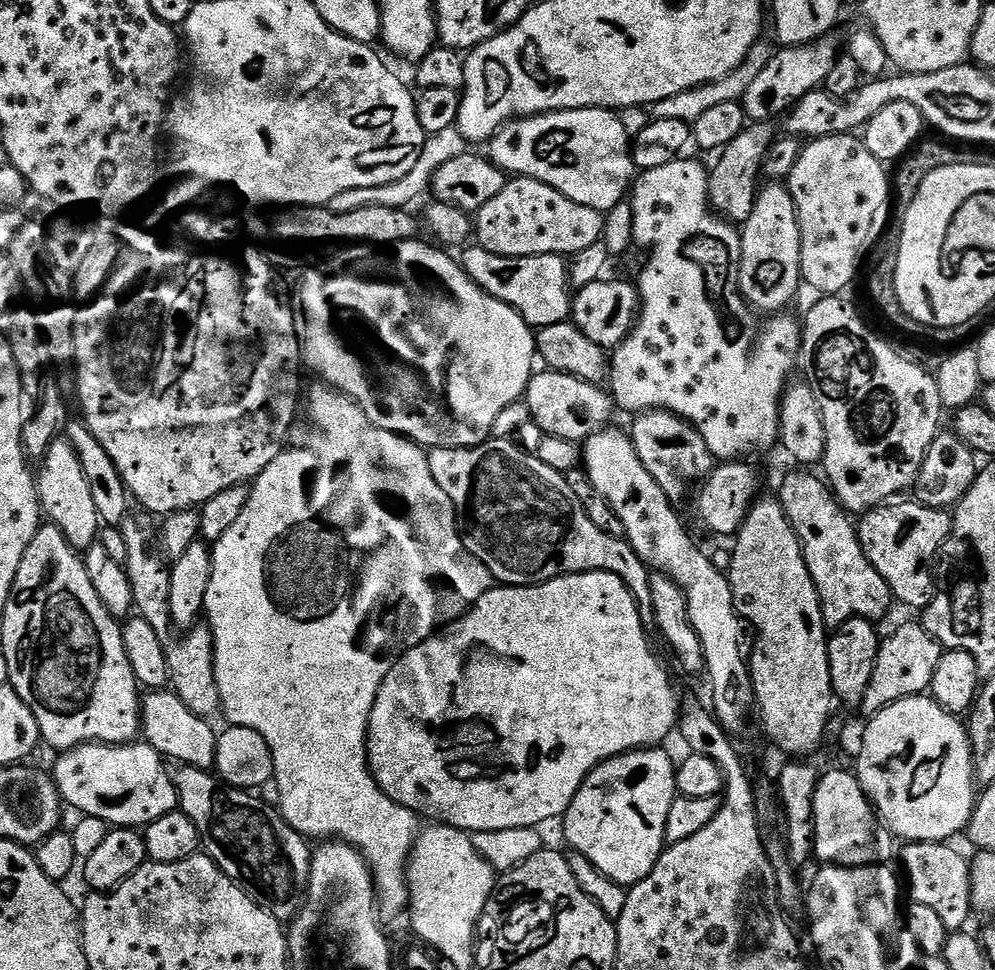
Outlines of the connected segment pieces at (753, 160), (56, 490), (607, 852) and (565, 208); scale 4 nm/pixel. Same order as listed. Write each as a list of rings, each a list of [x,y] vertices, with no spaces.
[[[752,122],[734,138],[719,153],[716,165],[711,165],[710,175],[708,177],[708,202],[719,215],[733,225],[743,225],[745,220],[750,218],[754,210],[758,183],[756,179],[760,176],[760,167],[764,164],[764,159],[768,156],[768,147],[772,144],[776,132],[771,123]]]
[[[56,439],[49,446],[39,468],[36,493],[40,495],[43,515],[62,530],[62,534],[68,539],[72,548],[87,550],[91,544],[97,543],[99,536],[96,535],[102,531],[102,525],[98,509],[94,506],[94,498],[90,495],[86,474],[82,472],[82,462],[78,462],[78,454],[74,446],[69,444],[67,439]]]
[[[649,746],[602,761],[584,779],[562,817],[565,838],[616,884],[631,886],[646,878],[666,847],[666,818],[678,793],[677,765],[664,750]]]
[[[512,178],[498,195],[474,216],[474,236],[479,247],[503,256],[554,254],[571,258],[578,250],[594,246],[604,234],[605,213],[580,206],[558,190],[537,180]]]

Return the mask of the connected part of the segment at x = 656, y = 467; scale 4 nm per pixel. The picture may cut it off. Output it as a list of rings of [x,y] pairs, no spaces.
[[[642,412],[633,420],[636,421],[630,427],[630,435],[638,458],[642,458],[642,466],[646,466],[654,482],[662,486],[662,494],[666,494],[668,501],[674,506],[680,506],[688,496],[688,480],[699,481],[712,473],[714,457],[706,446],[706,438],[698,434],[698,430],[689,420],[684,420],[673,412]]]

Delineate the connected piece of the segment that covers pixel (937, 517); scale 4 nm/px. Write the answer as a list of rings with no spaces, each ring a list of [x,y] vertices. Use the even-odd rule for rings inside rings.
[[[885,502],[859,517],[856,524],[858,542],[866,545],[870,566],[882,574],[893,597],[908,608],[923,610],[936,592],[934,565],[940,555],[940,547],[952,533],[953,513],[919,502],[896,503],[900,502]]]

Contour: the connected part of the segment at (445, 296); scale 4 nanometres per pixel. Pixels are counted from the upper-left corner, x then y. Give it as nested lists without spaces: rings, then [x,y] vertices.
[[[423,239],[403,240],[391,245],[387,250],[377,250],[372,246],[348,246],[340,252],[325,268],[316,268],[304,276],[300,284],[300,304],[298,300],[298,316],[302,323],[298,328],[300,338],[300,358],[305,369],[316,375],[317,381],[330,388],[347,394],[352,401],[360,405],[361,410],[382,430],[396,432],[405,436],[413,444],[419,444],[425,450],[433,448],[466,448],[479,449],[488,439],[498,419],[498,414],[510,406],[510,402],[521,399],[525,395],[534,369],[538,364],[536,350],[536,332],[506,302],[498,302],[490,294],[481,290],[473,280],[464,273],[455,259],[447,256],[443,247],[435,243],[423,244]]]

